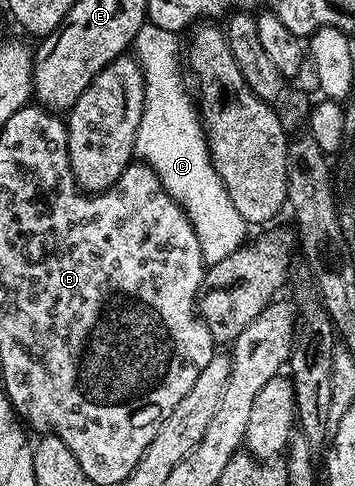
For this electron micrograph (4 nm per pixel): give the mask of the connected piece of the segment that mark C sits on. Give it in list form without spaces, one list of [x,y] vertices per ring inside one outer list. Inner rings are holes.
[[[148,21],[145,24],[143,24],[143,26],[141,26],[141,28],[139,29],[139,33],[133,39],[132,50],[135,52],[135,58],[137,60],[137,62],[141,64],[141,72],[143,73],[143,77],[145,78],[145,108],[143,109],[143,117],[139,121],[139,129],[137,130],[137,146],[135,148],[135,151],[136,151],[136,154],[139,156],[140,162],[149,166],[149,168],[151,170],[153,170],[154,173],[156,173],[156,175],[159,177],[159,181],[163,185],[165,191],[168,192],[168,194],[171,196],[171,198],[173,198],[175,200],[175,202],[177,202],[177,204],[179,204],[180,207],[185,208],[185,212],[187,213],[187,217],[189,218],[189,220],[191,221],[191,225],[195,229],[195,235],[197,237],[199,237],[199,249],[203,253],[203,257],[205,258],[205,262],[206,262],[206,264],[212,265],[212,264],[218,263],[219,261],[223,261],[223,257],[227,257],[231,253],[235,253],[236,251],[239,250],[239,248],[241,248],[241,246],[246,242],[245,230],[247,230],[247,224],[246,224],[245,219],[243,217],[239,217],[239,209],[235,209],[235,204],[233,204],[231,202],[231,197],[227,193],[227,189],[223,185],[223,181],[219,177],[219,173],[213,167],[213,158],[211,158],[211,156],[209,155],[209,141],[208,141],[208,139],[205,138],[205,128],[201,122],[201,117],[200,117],[198,108],[195,106],[194,96],[191,94],[191,91],[190,91],[191,96],[189,96],[189,91],[187,88],[185,88],[185,79],[183,76],[181,76],[181,67],[182,67],[182,71],[183,71],[183,47],[182,47],[182,44],[181,44],[181,47],[179,44],[177,44],[177,39],[179,39],[178,32],[168,31],[167,29],[159,29],[154,23],[150,23]]]

